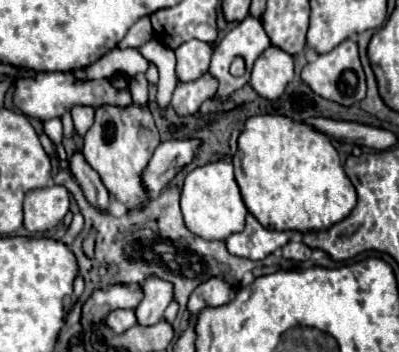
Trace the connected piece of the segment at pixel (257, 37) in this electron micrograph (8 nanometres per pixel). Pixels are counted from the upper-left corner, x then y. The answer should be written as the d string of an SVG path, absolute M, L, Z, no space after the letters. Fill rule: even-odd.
M247 16L243 22L239 22L239 24L215 46L215 50L213 50L209 74L211 74L211 76L217 80L217 84L219 84L219 86L217 86L217 92L213 94L213 98L219 98L221 102L227 102L235 90L243 88L243 86L249 82L249 76L251 76L251 70L253 70L255 60L257 60L269 46L271 46L269 36L265 34L265 30L263 30L263 26L261 26L261 22L259 22L257 18ZM235 56L245 56L245 64L247 64L245 74L239 76L239 78L233 78L233 76L229 74L229 66L231 66L231 62L233 62Z

